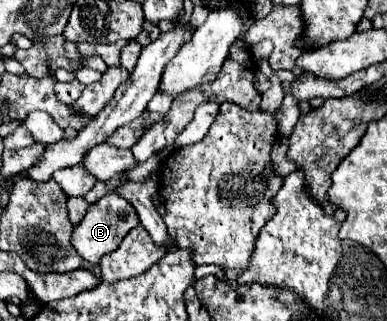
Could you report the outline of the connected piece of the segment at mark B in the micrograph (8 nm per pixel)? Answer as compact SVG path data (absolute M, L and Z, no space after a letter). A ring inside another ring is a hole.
M112 191L112 193L106 193L94 205L88 207L88 213L84 215L84 219L80 221L80 225L72 233L72 245L74 245L74 249L78 251L78 255L84 261L88 261L90 265L98 265L100 259L106 253L112 253L114 249L118 249L118 245L122 243L124 235L130 229L134 229L138 223L140 221L138 221L138 215L136 215L134 207L126 199L122 199L116 191Z

